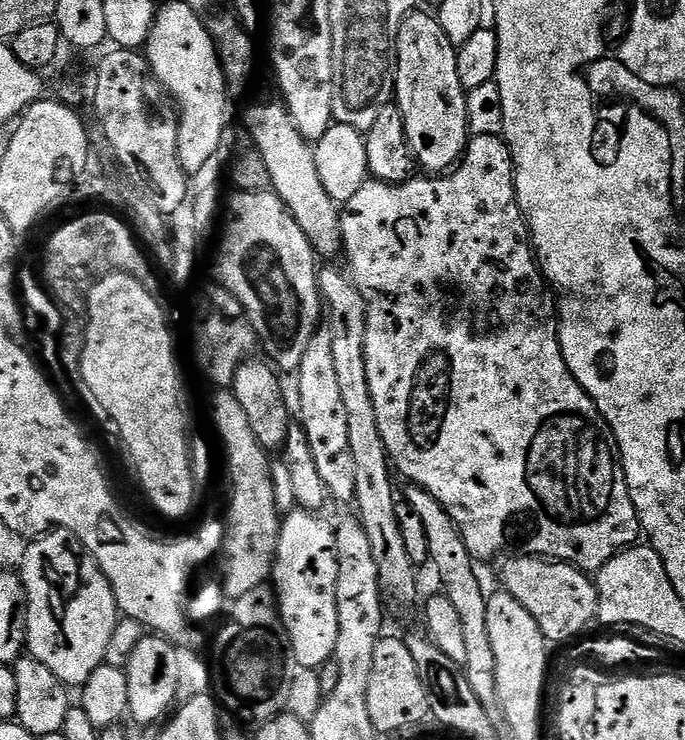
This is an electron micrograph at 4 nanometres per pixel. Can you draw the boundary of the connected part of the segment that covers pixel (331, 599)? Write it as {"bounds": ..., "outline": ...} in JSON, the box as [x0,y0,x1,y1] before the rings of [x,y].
{"bounds":[270,509,338,669],"outline":[[[293,509],[287,513],[281,521],[280,532],[276,544],[276,552],[272,562],[272,569],[270,575],[270,587],[276,598],[276,607],[280,614],[280,627],[286,637],[286,648],[290,653],[291,659],[294,661],[297,668],[314,668],[320,669],[321,666],[336,655],[336,647],[338,646],[338,598],[336,591],[338,590],[338,562],[337,562],[337,542],[336,531],[332,522],[328,522],[322,518],[323,515],[319,513],[312,513],[303,509]]]}

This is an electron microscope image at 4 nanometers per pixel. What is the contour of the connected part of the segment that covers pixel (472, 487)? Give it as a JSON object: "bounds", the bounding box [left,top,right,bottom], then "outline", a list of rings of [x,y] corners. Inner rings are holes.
{"bounds":[340,136,641,574],"outline":[[[472,136],[469,139],[468,147],[464,149],[463,156],[460,157],[460,163],[447,174],[433,176],[420,174],[420,177],[418,176],[403,180],[401,184],[383,184],[380,180],[369,179],[362,186],[362,190],[358,190],[358,194],[354,194],[354,198],[350,198],[342,205],[342,211],[340,212],[340,233],[344,239],[342,252],[345,257],[348,255],[349,269],[347,268],[347,271],[350,273],[352,283],[356,285],[356,289],[364,295],[364,305],[366,306],[366,378],[370,382],[370,398],[374,398],[374,414],[378,414],[378,434],[382,434],[382,442],[386,446],[395,471],[399,475],[401,472],[409,480],[407,482],[409,485],[425,488],[430,494],[434,494],[434,498],[438,498],[438,502],[444,507],[446,514],[450,514],[450,518],[456,523],[462,538],[466,542],[466,550],[470,550],[473,561],[492,560],[495,556],[501,555],[500,557],[503,557],[505,554],[539,556],[561,564],[573,564],[575,568],[582,572],[595,574],[600,571],[602,566],[606,566],[606,562],[610,562],[610,558],[614,558],[625,548],[633,547],[639,541],[636,539],[641,539],[640,519],[634,510],[630,490],[626,486],[624,467],[620,465],[620,453],[616,447],[616,440],[612,436],[612,431],[608,428],[608,423],[602,418],[598,406],[594,406],[590,394],[586,394],[586,390],[582,390],[582,386],[574,378],[574,374],[570,374],[570,366],[566,366],[564,361],[564,355],[560,349],[560,330],[557,320],[558,301],[544,273],[540,270],[536,253],[532,247],[528,224],[524,220],[520,203],[516,197],[516,168],[512,164],[510,150],[501,137]]]}

